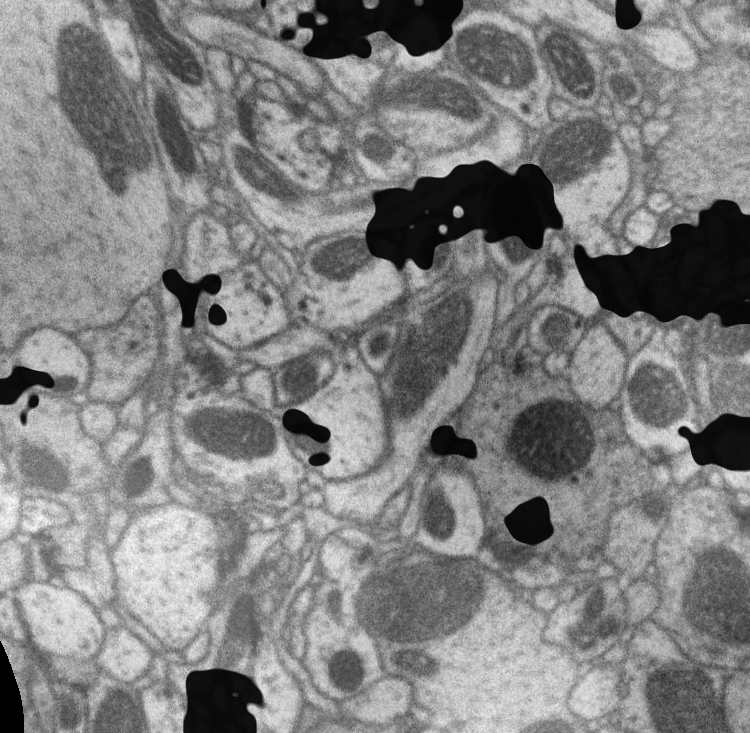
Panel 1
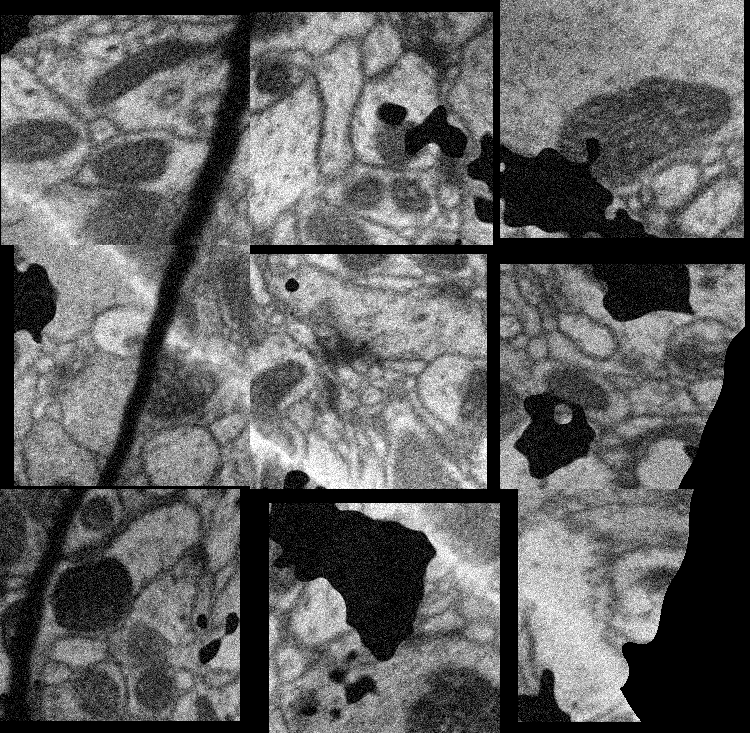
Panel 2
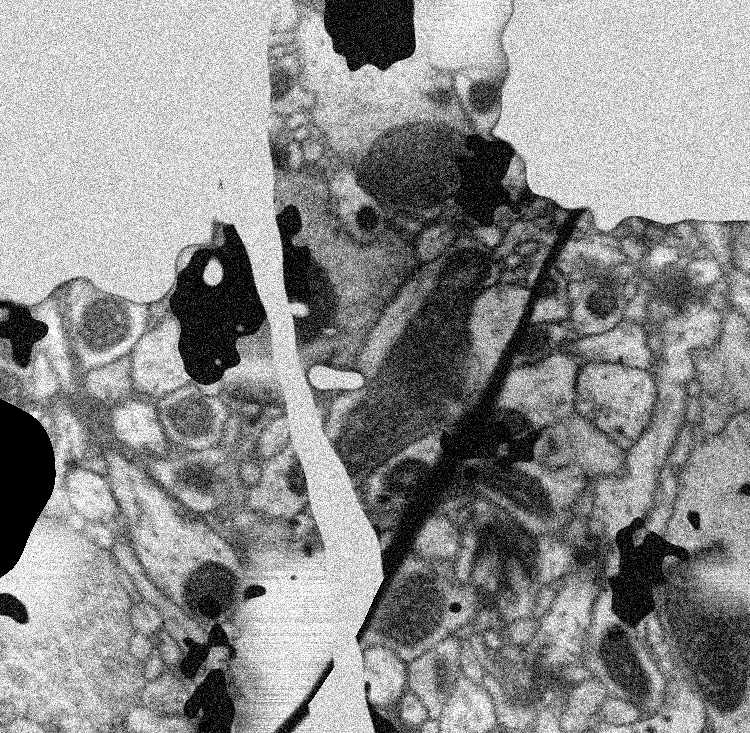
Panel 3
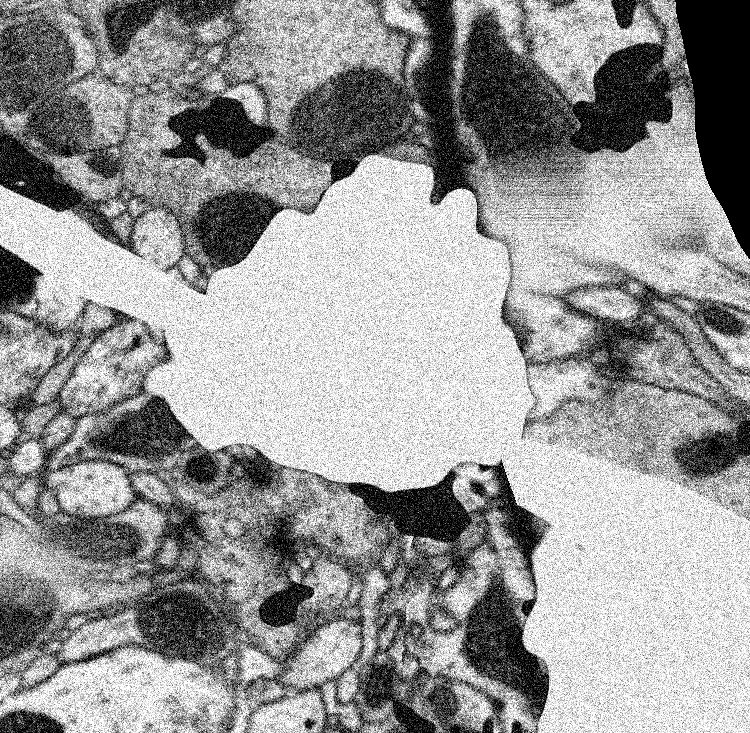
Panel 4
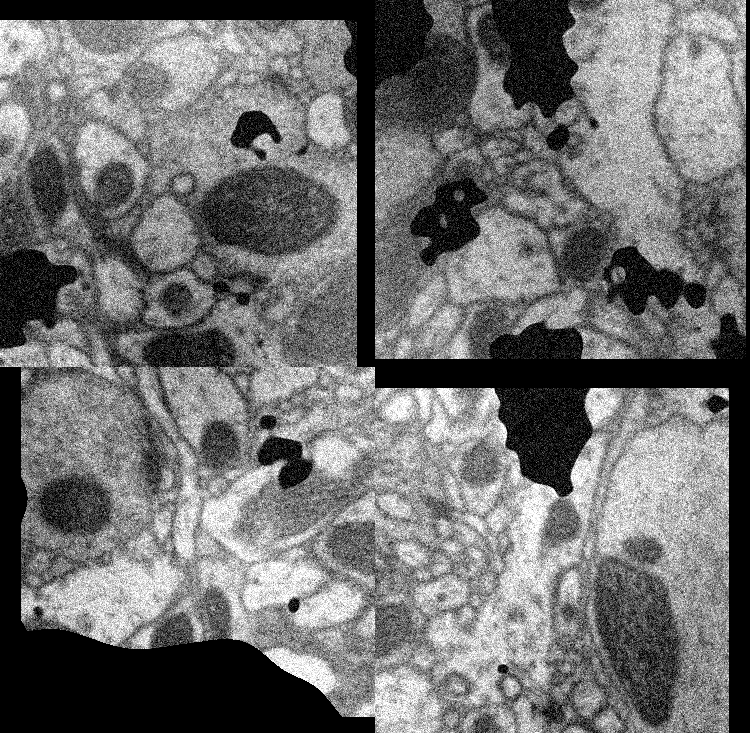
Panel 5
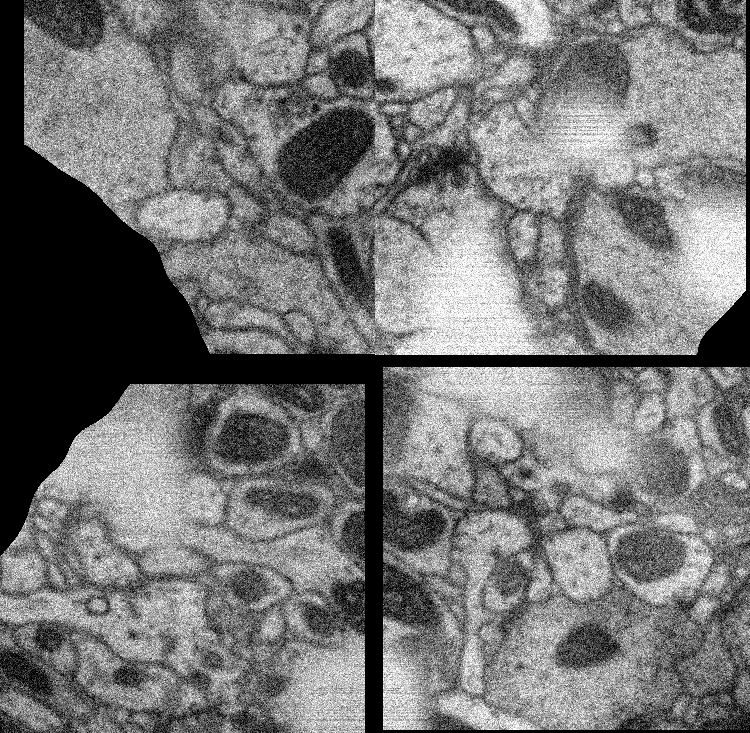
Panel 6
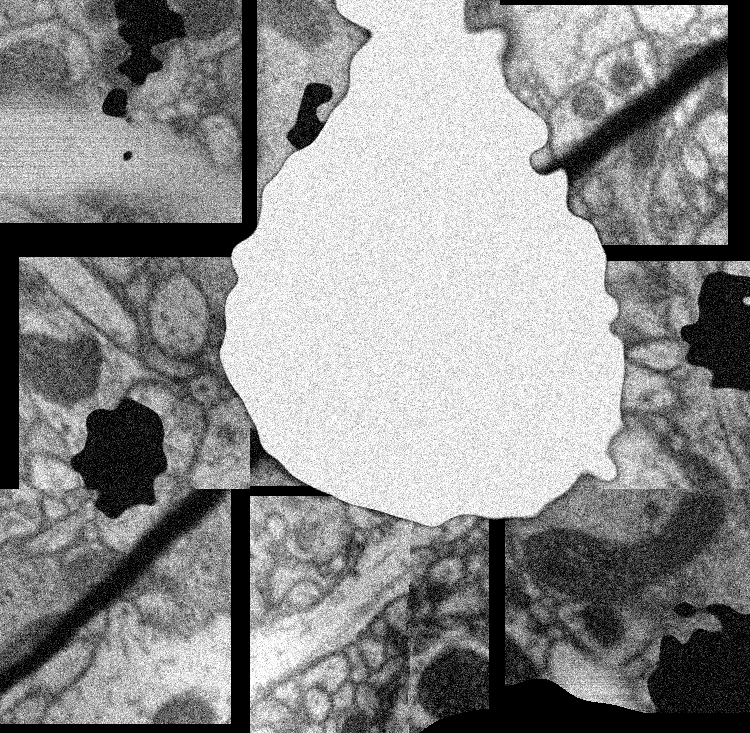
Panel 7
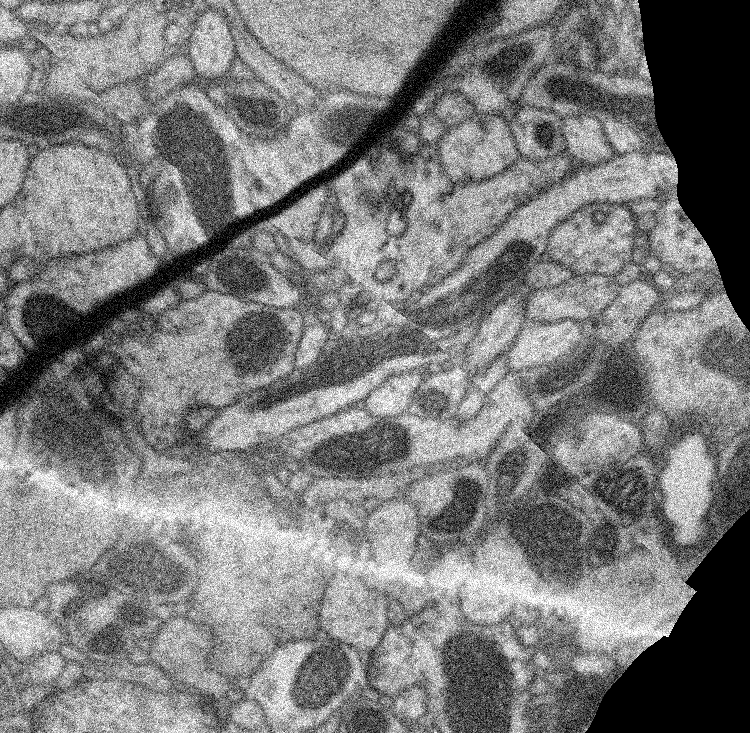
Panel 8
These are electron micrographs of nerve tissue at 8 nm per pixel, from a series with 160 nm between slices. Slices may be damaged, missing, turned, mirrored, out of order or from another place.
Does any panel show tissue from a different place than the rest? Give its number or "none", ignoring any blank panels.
none

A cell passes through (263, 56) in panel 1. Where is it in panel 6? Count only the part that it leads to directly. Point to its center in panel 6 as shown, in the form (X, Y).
(173, 561)

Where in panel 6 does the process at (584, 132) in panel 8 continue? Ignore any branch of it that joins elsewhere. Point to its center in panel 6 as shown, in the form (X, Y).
(25, 572)

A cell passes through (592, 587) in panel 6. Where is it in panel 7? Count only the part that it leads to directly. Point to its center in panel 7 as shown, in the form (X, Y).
(179, 324)

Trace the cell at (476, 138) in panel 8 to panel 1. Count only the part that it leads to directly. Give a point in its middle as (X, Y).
(294, 217)

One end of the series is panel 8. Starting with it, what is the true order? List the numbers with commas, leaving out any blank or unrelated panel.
8, 6, 1, 3, 5, 2, 4, 7

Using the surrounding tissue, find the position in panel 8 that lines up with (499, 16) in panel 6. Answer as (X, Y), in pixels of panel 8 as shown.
(191, 428)

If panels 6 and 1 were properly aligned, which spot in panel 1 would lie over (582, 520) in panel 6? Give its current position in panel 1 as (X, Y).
(629, 322)

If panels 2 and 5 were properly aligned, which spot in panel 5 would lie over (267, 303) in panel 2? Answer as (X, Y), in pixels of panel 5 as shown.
(396, 316)

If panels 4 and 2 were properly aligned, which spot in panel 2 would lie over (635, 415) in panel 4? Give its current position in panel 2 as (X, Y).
(528, 54)

